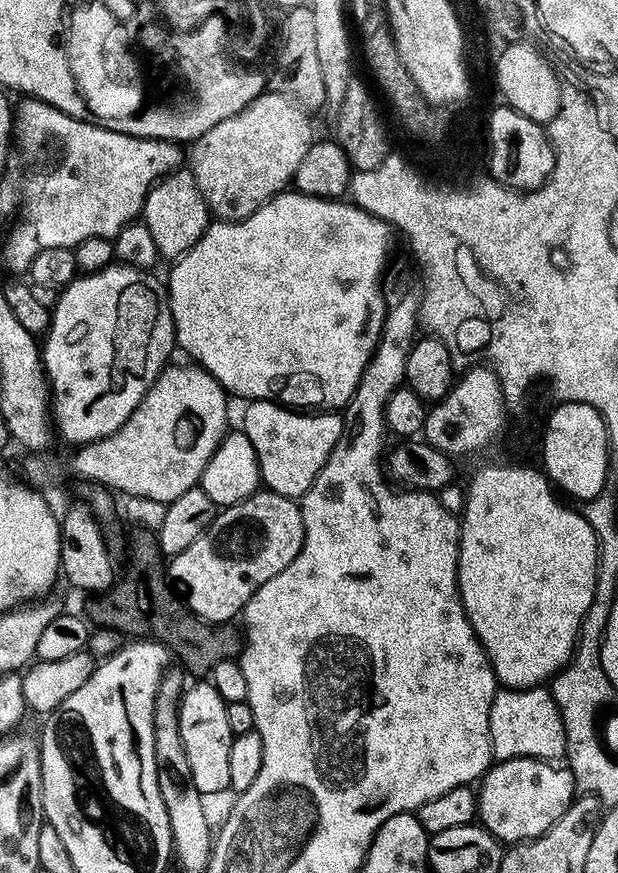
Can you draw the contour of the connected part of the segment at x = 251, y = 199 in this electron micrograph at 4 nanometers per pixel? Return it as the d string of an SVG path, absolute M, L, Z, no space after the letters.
M263 94L252 100L233 117L218 122L204 136L200 137L198 146L190 152L190 171L200 185L200 193L208 204L208 211L220 220L245 220L254 214L273 196L280 195L293 183L296 171L308 156L308 150L314 143L312 124L308 121L309 113L295 100L284 94Z

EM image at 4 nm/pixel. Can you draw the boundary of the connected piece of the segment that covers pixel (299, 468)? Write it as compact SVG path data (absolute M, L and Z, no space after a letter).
M274 400L251 401L245 407L248 409L244 412L242 431L250 438L250 446L254 446L263 487L269 492L299 498L310 490L314 478L326 466L326 458L330 458L330 450L334 450L344 429L344 417L336 410L309 414L283 407L288 406Z

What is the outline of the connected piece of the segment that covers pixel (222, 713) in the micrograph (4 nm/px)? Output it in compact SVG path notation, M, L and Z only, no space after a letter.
M192 682L180 697L180 738L190 764L194 786L201 794L225 791L230 782L230 746L232 732L227 704L210 682Z

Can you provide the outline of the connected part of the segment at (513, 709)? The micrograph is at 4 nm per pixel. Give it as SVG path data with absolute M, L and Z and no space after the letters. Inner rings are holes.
M547 687L504 688L490 706L490 742L497 761L530 758L556 762L565 755L566 734L558 706Z

